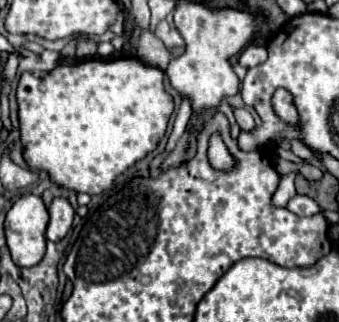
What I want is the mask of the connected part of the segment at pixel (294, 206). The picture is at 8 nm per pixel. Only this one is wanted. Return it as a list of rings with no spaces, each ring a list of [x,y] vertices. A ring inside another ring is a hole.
[[[294,196],[290,202],[288,202],[288,210],[298,214],[298,216],[314,216],[320,212],[318,204],[310,198],[310,196]]]

